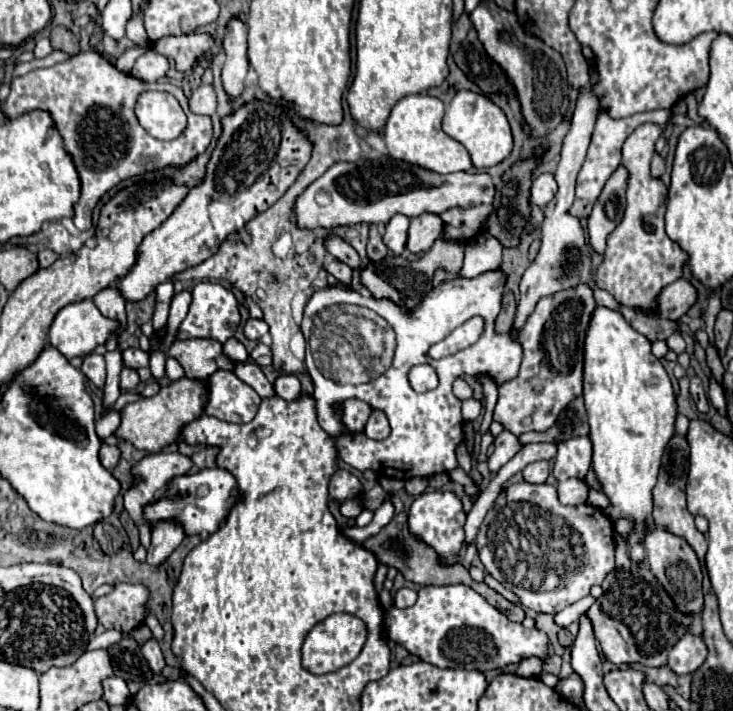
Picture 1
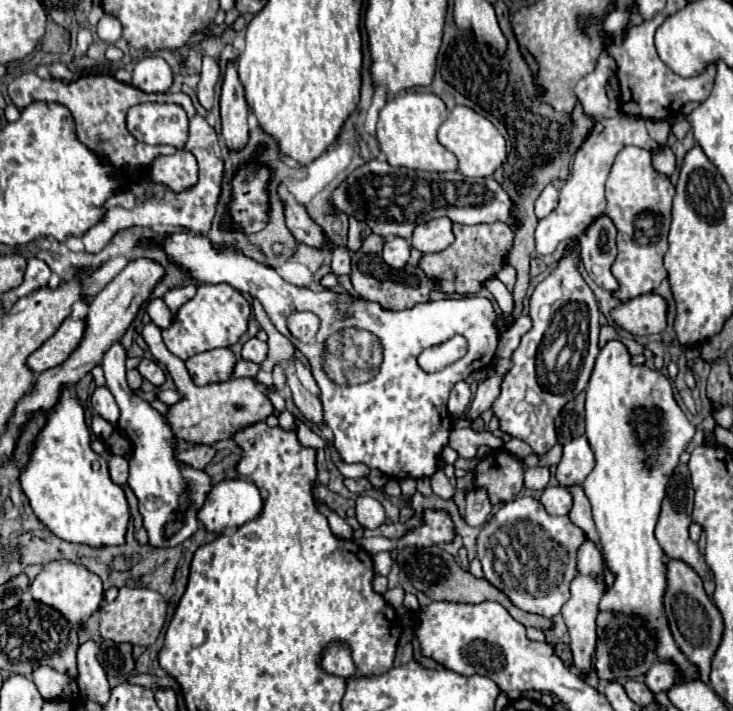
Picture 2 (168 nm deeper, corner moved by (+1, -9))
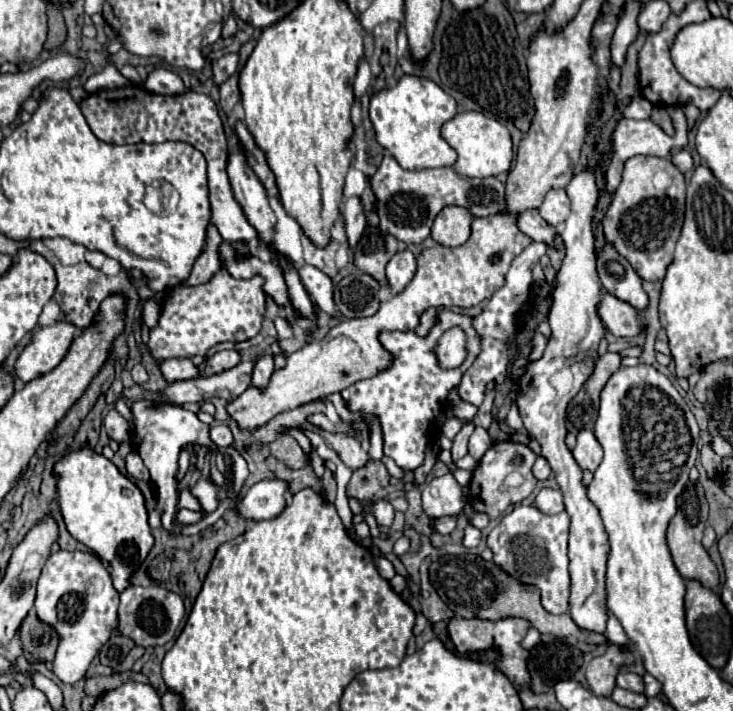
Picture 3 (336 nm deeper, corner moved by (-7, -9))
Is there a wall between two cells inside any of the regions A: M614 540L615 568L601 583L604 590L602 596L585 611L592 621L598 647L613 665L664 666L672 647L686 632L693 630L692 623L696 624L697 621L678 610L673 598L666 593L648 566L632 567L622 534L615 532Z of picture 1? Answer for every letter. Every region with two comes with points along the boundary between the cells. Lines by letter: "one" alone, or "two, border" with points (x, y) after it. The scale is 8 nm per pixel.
A: one

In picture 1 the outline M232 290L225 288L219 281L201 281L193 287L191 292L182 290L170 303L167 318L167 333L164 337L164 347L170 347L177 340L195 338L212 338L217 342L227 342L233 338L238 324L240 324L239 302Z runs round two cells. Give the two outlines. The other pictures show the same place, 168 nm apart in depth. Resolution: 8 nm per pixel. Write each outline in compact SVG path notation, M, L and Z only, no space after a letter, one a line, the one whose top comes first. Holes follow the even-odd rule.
M201 281L191 290L192 301L186 318L180 324L175 341L195 338L212 338L217 342L227 342L233 338L240 324L239 302L232 290L225 288L219 281Z
M182 290L181 292L174 294L170 303L170 311L167 318L167 333L163 341L164 347L170 347L170 345L174 343L178 328L184 318L186 318L191 301L192 294L191 292L188 292L188 290Z

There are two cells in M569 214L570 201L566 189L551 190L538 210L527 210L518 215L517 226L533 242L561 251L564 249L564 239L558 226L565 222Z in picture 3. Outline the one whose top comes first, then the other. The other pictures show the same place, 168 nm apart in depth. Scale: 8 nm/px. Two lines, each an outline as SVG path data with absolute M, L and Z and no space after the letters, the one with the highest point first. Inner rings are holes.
M566 189L551 190L544 197L538 213L549 225L560 226L570 214L570 201Z
M536 209L519 214L517 226L522 233L531 237L533 242L543 243L547 248L555 251L564 249L564 239L561 237L559 228L546 223Z

